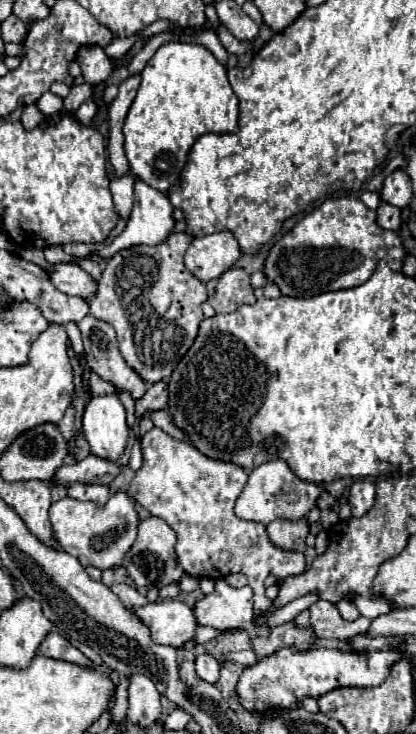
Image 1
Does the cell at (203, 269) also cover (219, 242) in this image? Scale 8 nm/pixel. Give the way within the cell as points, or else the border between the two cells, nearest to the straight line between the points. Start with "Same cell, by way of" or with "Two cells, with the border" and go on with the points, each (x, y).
Same cell, by way of (209, 256)

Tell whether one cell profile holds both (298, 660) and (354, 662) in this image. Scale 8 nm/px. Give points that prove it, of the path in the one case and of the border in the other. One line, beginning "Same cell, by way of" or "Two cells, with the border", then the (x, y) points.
Same cell, by way of (326, 660)

